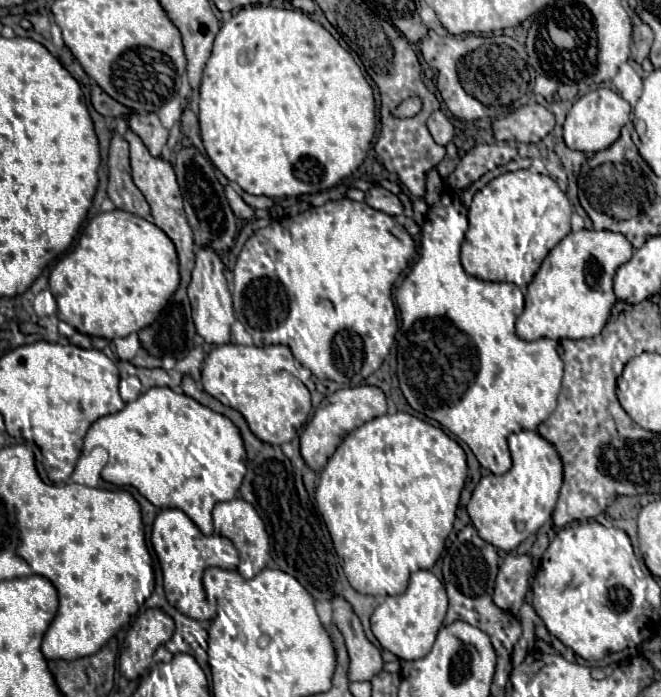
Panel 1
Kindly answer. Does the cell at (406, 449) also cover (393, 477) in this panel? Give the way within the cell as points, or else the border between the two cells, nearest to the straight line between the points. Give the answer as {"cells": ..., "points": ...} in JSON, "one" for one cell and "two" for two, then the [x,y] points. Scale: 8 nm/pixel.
{"cells":"one","points":[[407,478]]}

